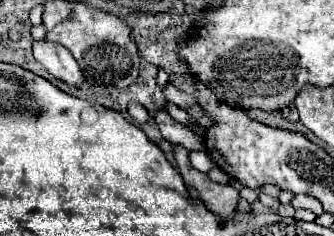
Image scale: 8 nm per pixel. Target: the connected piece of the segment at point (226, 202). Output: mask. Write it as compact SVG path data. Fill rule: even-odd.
M175 144L173 154L175 154L177 166L179 166L179 172L185 180L185 184L193 186L199 192L199 196L207 204L207 208L215 210L217 214L223 214L225 218L229 214L233 214L237 200L239 200L239 192L231 184L217 184L207 174L193 168L189 162L189 150L187 148Z

